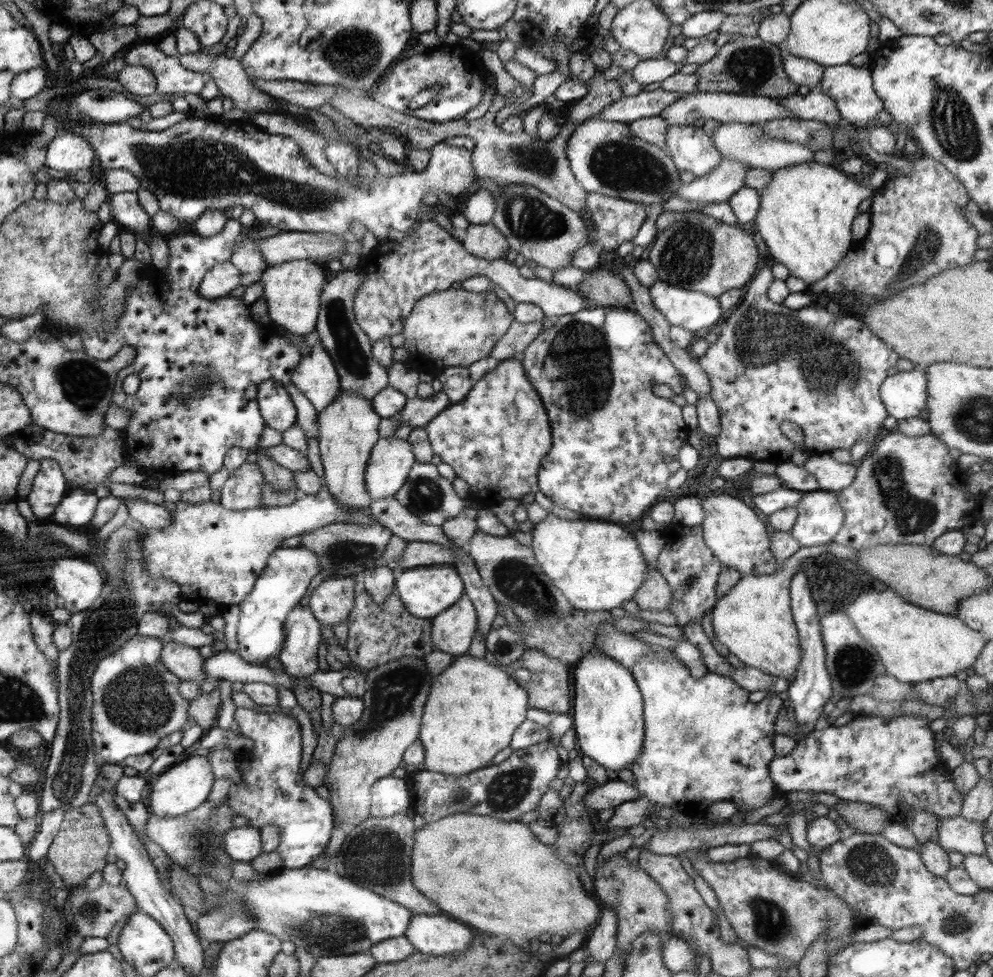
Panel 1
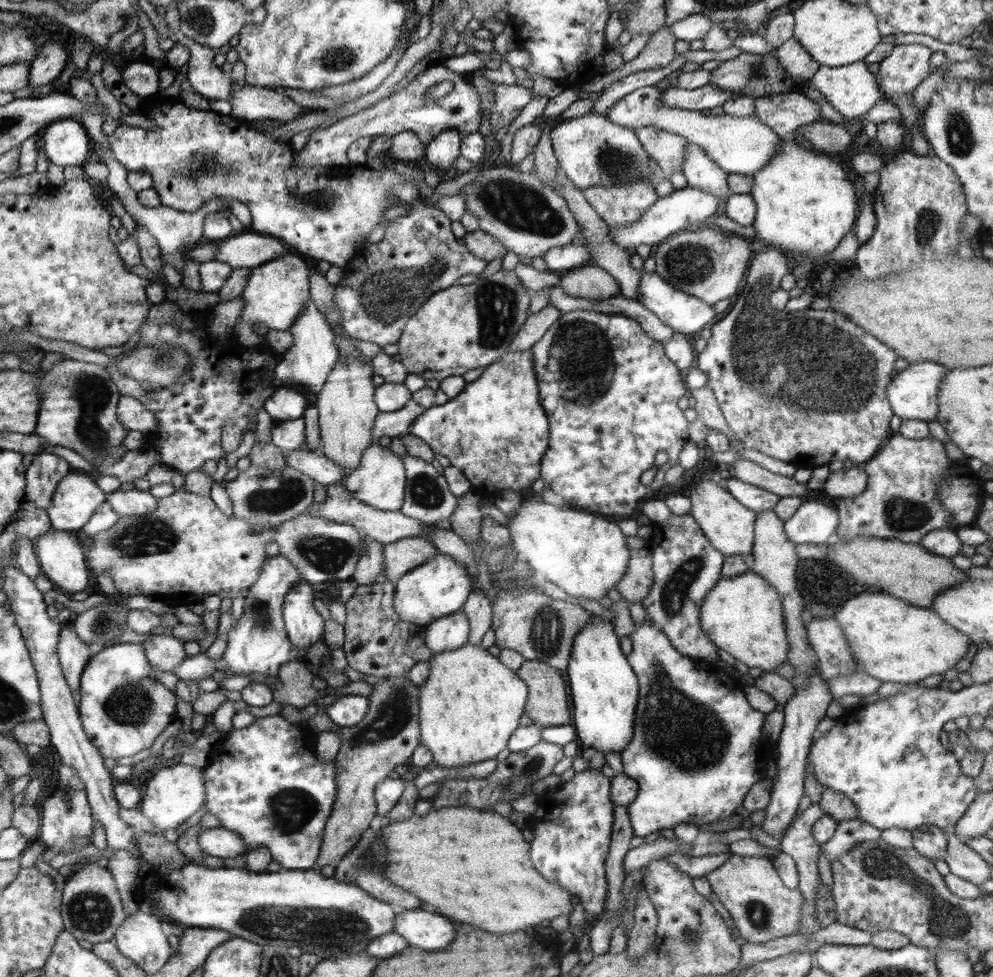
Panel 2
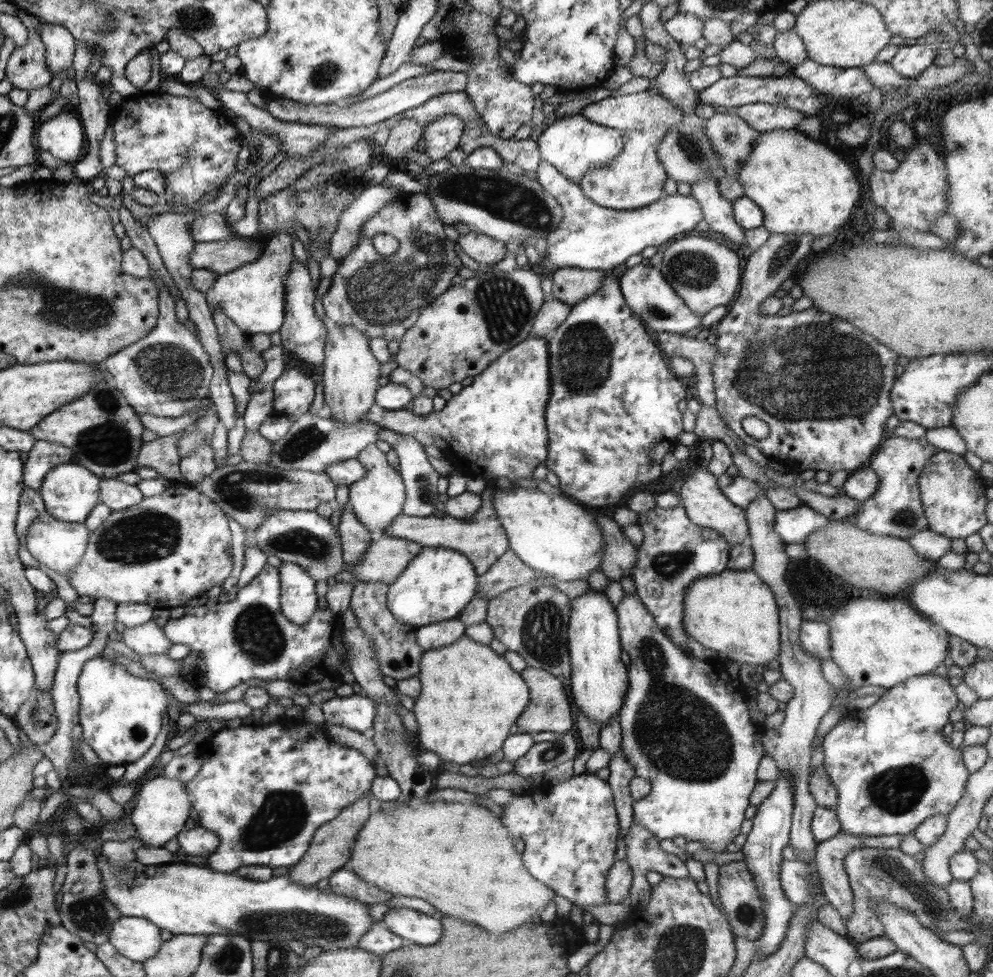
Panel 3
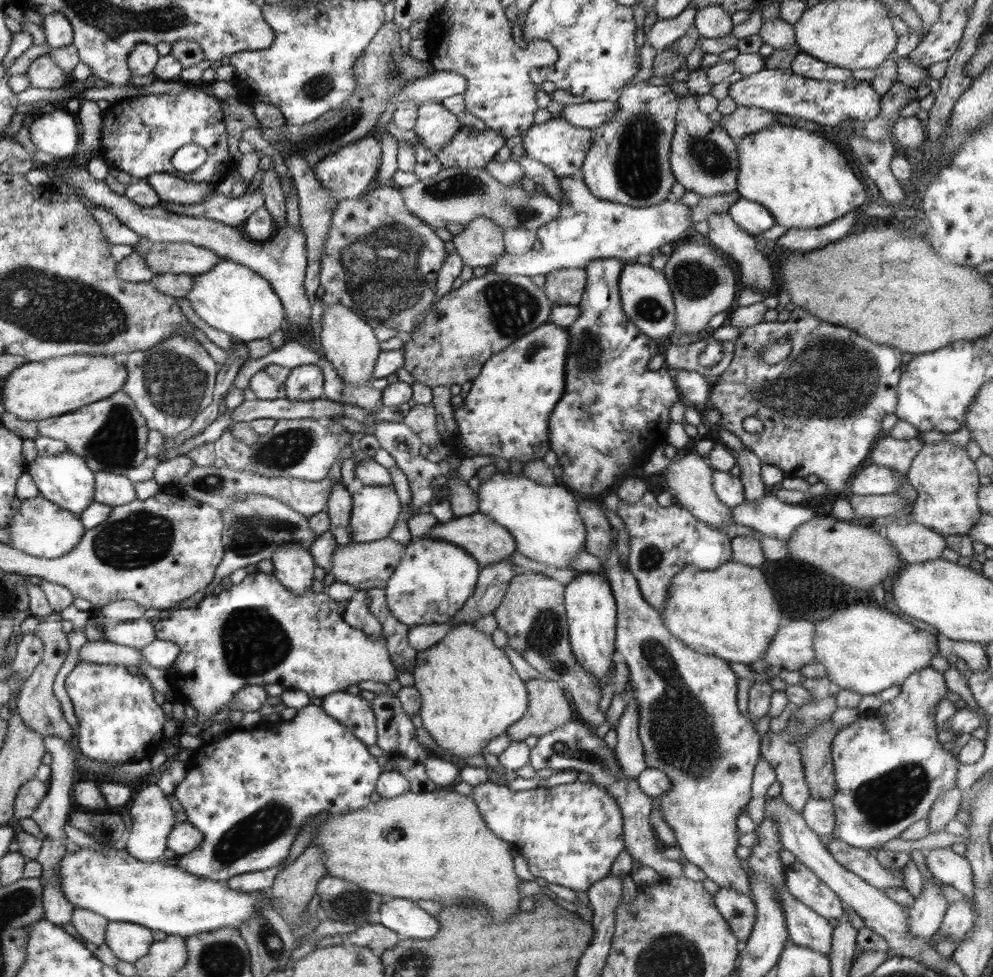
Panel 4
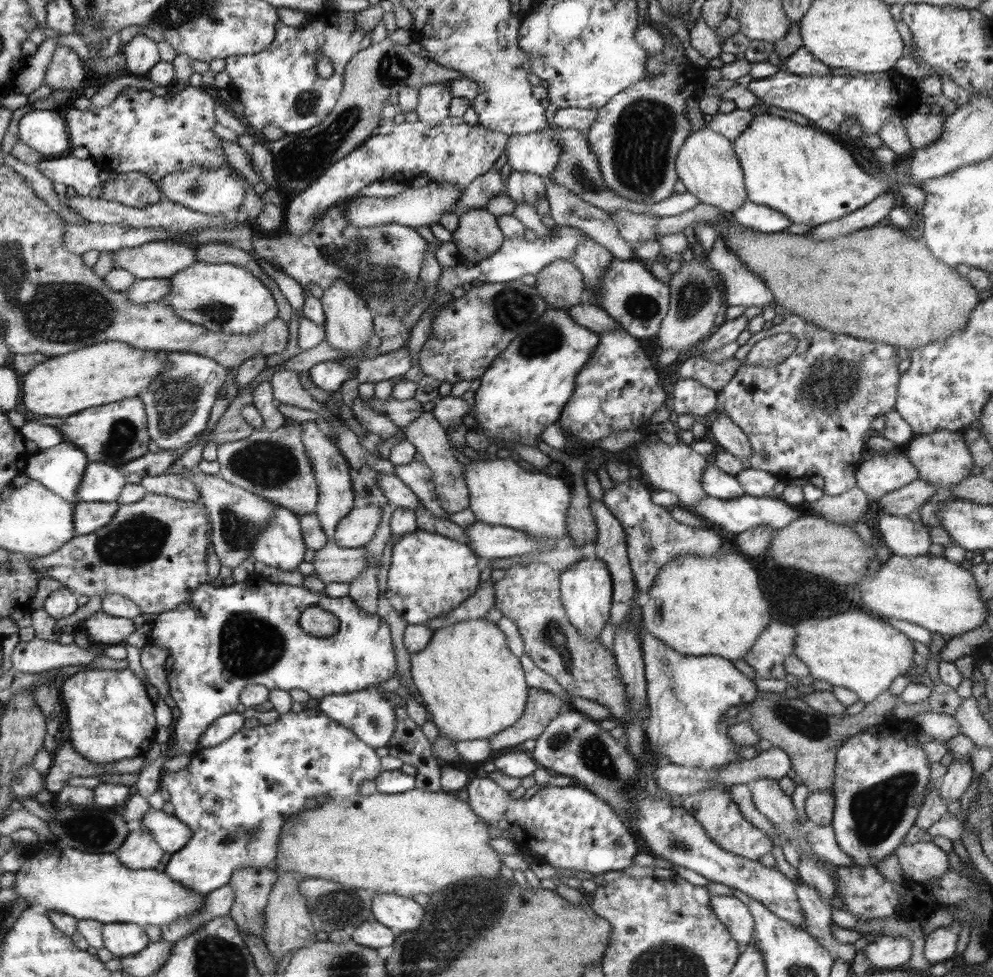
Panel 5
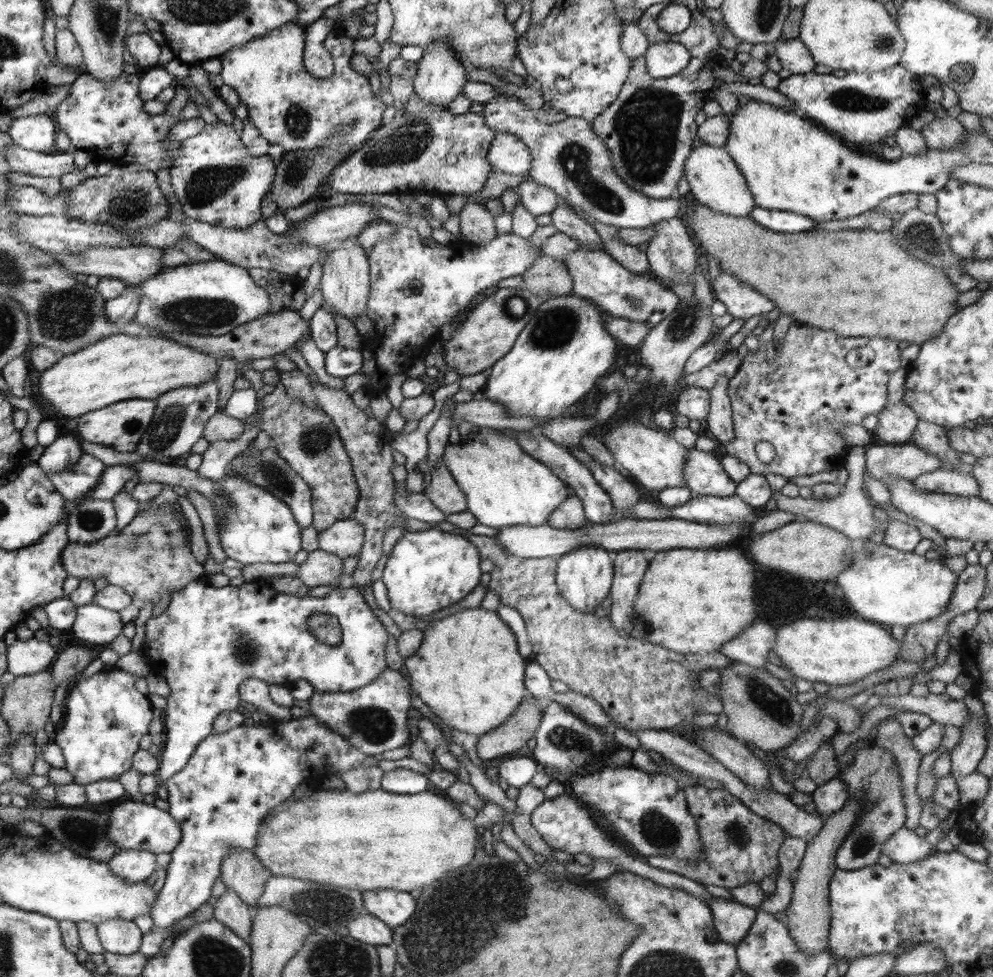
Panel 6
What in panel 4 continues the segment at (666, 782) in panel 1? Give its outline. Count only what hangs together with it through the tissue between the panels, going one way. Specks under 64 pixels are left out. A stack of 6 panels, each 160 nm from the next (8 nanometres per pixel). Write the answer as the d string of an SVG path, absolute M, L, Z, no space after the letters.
M613 528L613 546L609 550L609 555L606 560L602 560L607 579L609 580L614 598L615 605L617 606L617 625L615 636L615 649L616 652L622 654L624 662L628 666L630 671L630 685L632 685L632 693L634 693L634 699L638 701L638 714L640 714L640 720L638 720L638 735L640 735L640 741L642 741L644 749L645 763L648 767L661 770L671 780L672 788L662 794L660 797L654 798L653 807L660 807L662 812L662 818L664 822L673 830L676 837L676 844L683 851L682 859L687 862L696 864L704 871L704 874L710 880L716 882L720 887L737 890L742 894L748 895L753 900L752 891L750 888L749 874L743 867L743 860L736 855L736 849L739 845L737 839L737 827L736 820L745 811L747 805L750 803L752 795L752 781L753 772L758 761L761 759L761 736L756 732L751 720L740 712L737 704L737 690L738 690L738 677L731 670L729 662L722 660L716 656L706 656L700 652L696 652L693 648L690 648L686 643L683 643L680 639L677 639L666 625L663 623L659 610L650 606L646 599L642 596L639 589L639 582L636 577L627 569L626 566L620 563L618 553L616 552L616 539L617 530Z

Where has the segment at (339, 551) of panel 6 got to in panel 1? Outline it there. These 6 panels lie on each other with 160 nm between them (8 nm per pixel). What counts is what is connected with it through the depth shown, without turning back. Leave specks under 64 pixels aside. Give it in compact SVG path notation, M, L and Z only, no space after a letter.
M394 435L378 439L377 444L373 447L369 465L365 470L365 484L368 486L372 500L388 499L396 496L397 492L409 480L409 472L416 462L413 444L408 439L401 439Z

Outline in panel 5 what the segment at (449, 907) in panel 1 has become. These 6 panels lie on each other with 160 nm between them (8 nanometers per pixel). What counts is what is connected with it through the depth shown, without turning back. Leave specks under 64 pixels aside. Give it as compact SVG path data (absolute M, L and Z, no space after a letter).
M410 790L403 794L355 795L350 800L330 800L314 810L293 815L281 834L280 851L272 867L280 873L300 872L303 878L326 878L350 888L361 888L377 894L413 897L434 894L450 884L470 878L497 878L501 860L490 845L489 826L470 806L454 793Z

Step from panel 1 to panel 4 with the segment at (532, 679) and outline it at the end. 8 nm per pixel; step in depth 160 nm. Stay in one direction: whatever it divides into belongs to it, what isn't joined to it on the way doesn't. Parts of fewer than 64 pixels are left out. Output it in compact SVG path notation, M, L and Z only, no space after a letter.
M541 677L534 678L534 680L526 680L525 682L529 700L528 710L521 720L518 720L506 730L506 734L510 736L512 742L524 741L530 736L538 736L540 738L572 721L572 714L574 714L572 704L557 683L552 680L544 680Z

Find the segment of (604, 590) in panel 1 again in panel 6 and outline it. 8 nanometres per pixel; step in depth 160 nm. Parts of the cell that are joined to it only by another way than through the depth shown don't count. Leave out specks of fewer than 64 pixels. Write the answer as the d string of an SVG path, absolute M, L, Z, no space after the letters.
M477 426L478 432L472 436L462 436L460 443L449 443L442 454L444 466L454 475L458 486L465 492L467 510L477 522L492 528L513 526L536 526L549 524L549 516L574 491L565 482L562 482L542 461L528 455L518 444L516 439L509 438L504 433L498 433L486 426Z

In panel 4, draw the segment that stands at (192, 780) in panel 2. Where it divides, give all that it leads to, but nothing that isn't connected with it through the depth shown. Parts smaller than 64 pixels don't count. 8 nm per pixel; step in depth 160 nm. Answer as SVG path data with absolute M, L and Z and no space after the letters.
M150 784L140 790L138 796L134 798L135 803L130 806L130 814L132 820L132 828L122 844L126 846L126 852L130 856L137 857L138 860L146 862L162 861L164 852L168 847L169 835L172 834L173 828L176 826L176 818L174 818L174 810L168 802L168 794L164 794L157 784Z

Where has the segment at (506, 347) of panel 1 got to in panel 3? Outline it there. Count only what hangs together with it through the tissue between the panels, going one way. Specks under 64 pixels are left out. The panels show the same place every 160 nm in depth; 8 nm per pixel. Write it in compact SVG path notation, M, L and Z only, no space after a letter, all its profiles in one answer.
M558 299L545 301L542 308L538 310L538 316L534 318L529 336L550 338L553 332L562 325L570 314L571 305Z

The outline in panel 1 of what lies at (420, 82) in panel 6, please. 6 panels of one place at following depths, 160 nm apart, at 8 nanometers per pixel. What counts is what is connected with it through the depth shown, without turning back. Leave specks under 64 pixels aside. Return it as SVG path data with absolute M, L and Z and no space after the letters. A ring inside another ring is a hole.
M192 112L186 117L186 119L183 119L182 121L174 124L172 127L169 127L160 132L156 132L148 131L145 128L133 128L130 126L130 124L126 123L126 121L110 124L94 124L94 122L88 120L84 120L84 122L82 122L82 118L79 117L79 120L76 119L74 122L68 118L64 118L63 122L61 121L60 128L66 128L63 130L67 132L73 132L74 134L80 135L84 140L88 140L89 143L93 145L94 150L97 152L99 164L102 166L104 171L107 169L126 169L130 173L133 173L134 176L138 177L138 181L142 182L141 188L156 194L158 201L161 202L162 211L168 212L168 214L172 214L172 216L174 216L174 219L178 219L178 221L188 224L192 224L197 219L201 219L201 217L208 211L224 212L228 208L233 208L236 205L240 205L243 206L244 209L250 209L254 213L254 216L256 216L255 224L260 225L260 227L265 228L266 226L270 226L279 229L280 232L312 232L312 234L332 234L332 236L340 236L340 238L344 238L344 240L349 242L354 240L354 236L350 232L351 225L353 222L360 222L366 227L366 231L368 230L373 232L374 237L376 237L378 241L384 241L384 238L388 240L389 230L406 232L412 228L413 224L415 224L418 211L423 204L422 199L426 193L433 192L435 195L438 195L439 192L444 192L456 198L458 195L466 194L469 191L474 191L480 183L474 174L474 168L472 167L472 161L470 159L472 151L465 148L450 146L449 144L444 144L443 142L435 144L432 148L429 149L430 158L423 172L415 172L414 168L405 164L405 171L398 172L398 175L396 176L382 176L382 174L377 172L374 177L374 181L366 180L364 184L362 184L362 177L360 177L359 174L356 174L356 178L348 176L336 176L334 178L331 176L326 176L326 174L320 174L320 172L318 172L318 170L315 169L312 164L310 164L310 161L306 159L306 156L302 153L302 151L299 150L298 144L291 137L281 134L268 134L266 131L258 127L258 125L254 125L253 121L248 118L242 118L236 122L216 116L198 117ZM63 124L66 124L66 126L63 126ZM354 179L358 180L360 187L356 184L352 184Z

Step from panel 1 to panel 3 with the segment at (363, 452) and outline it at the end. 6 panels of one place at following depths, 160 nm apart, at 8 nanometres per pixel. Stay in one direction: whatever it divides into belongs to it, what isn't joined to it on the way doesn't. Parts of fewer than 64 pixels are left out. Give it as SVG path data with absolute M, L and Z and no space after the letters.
M327 319L326 329L329 330L328 346L325 347L325 362L321 372L324 406L334 420L343 424L356 424L364 420L365 414L376 405L381 363L370 351L370 338L362 330L342 326L331 319Z

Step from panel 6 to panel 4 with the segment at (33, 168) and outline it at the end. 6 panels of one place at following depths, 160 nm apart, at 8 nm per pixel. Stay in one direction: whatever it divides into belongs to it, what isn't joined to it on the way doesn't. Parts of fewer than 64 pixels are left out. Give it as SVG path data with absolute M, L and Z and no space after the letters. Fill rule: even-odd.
M372 134L359 138L345 147L339 147L336 152L329 154L313 166L316 178L320 180L322 188L330 190L330 196L336 200L358 199L362 192L368 190L370 182L380 168L380 142L378 135ZM86 164L70 166L66 168L65 178L68 185L80 189L82 194L94 205L104 208L124 226L136 232L140 237L156 242L166 243L189 243L198 247L208 248L216 252L222 260L236 261L237 264L246 265L254 272L261 273L270 284L273 285L274 292L281 297L281 303L285 306L286 326L293 334L306 334L306 328L310 326L310 301L305 289L305 274L308 270L308 240L302 223L292 228L286 224L284 229L277 231L275 235L266 241L252 241L247 238L239 227L232 227L218 220L208 220L208 218L197 218L194 216L182 216L166 212L160 207L145 208L134 204L132 200L119 196L110 190L105 184L105 180L94 179L86 167Z

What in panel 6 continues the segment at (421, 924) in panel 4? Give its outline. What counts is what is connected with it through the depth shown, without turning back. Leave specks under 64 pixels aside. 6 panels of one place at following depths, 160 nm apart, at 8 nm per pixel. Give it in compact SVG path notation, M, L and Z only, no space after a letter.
M394 889L365 891L364 903L370 915L385 921L390 928L406 924L416 910L416 900L408 892Z

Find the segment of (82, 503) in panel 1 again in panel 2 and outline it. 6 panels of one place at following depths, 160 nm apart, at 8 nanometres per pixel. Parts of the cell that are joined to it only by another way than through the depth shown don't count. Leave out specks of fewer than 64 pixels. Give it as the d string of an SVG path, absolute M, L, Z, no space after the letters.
M71 469L58 483L46 511L54 529L79 532L91 519L96 509L106 501L107 494L98 487L94 479L86 475L84 471Z

